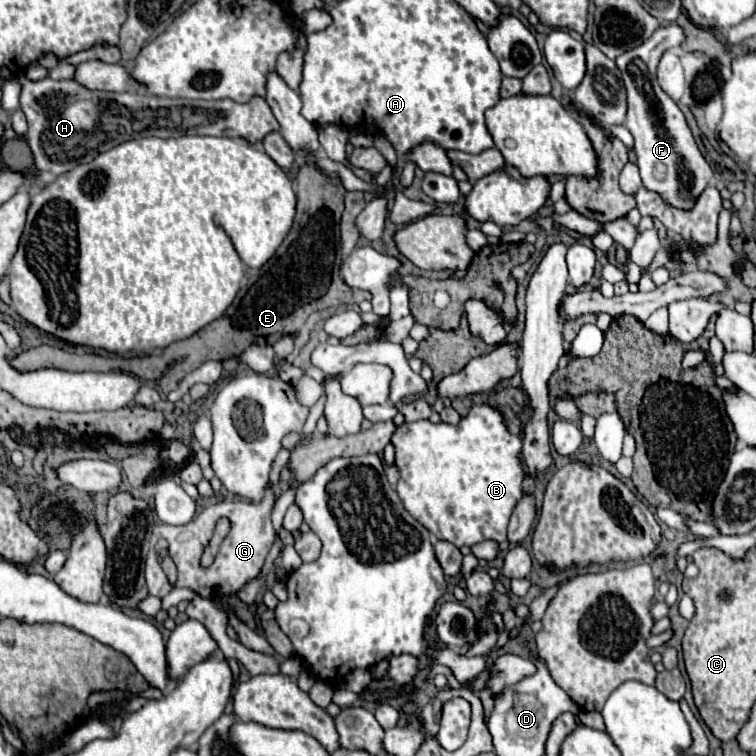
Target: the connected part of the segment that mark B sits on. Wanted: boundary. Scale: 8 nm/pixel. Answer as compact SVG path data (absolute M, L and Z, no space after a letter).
M473 405L469 415L459 425L415 421L397 427L391 443L395 445L395 463L401 469L401 481L397 483L397 495L405 509L427 527L437 539L449 541L457 547L471 547L475 543L493 539L505 541L509 517L521 497L523 471L519 463L521 437L511 435L501 419L501 413L489 405Z

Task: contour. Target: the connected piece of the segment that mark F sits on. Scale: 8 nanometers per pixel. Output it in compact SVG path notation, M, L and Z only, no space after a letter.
M671 23L657 29L639 47L625 51L615 59L627 89L629 111L625 127L635 137L637 167L641 173L643 187L647 191L659 193L659 197L663 197L663 201L667 201L667 205L675 209L691 209L699 193L703 193L703 189L707 187L713 173L697 147L681 109L671 97L667 97L667 93L663 93L657 81L657 63L661 55L671 47L679 47L683 41L685 31L679 25Z

